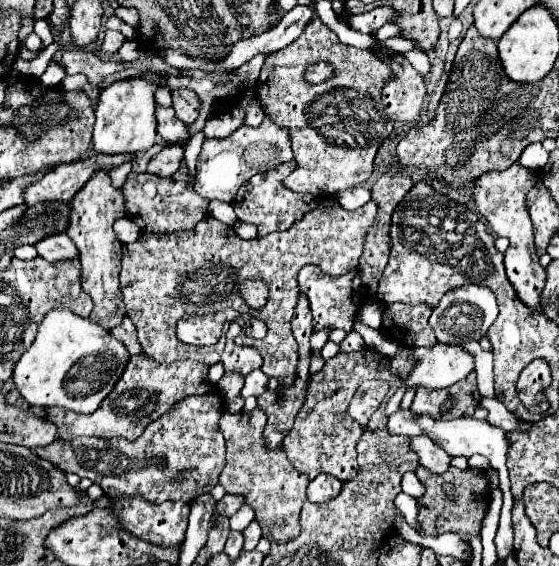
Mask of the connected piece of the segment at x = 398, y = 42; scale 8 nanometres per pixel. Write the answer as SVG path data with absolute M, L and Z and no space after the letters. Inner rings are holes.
M394 37L394 39L386 39L386 41L382 41L382 45L390 47L392 51L400 51L400 53L402 53L402 51L420 49L416 41L412 41L412 39L406 39L406 37Z

